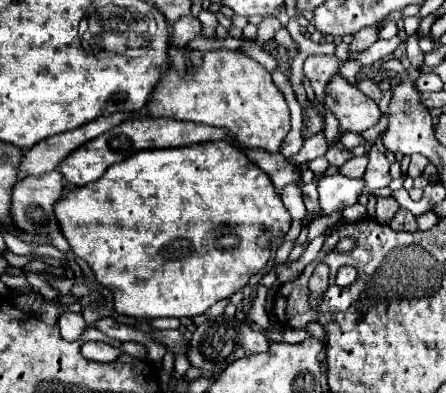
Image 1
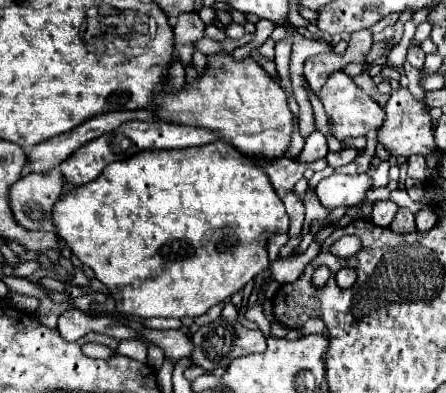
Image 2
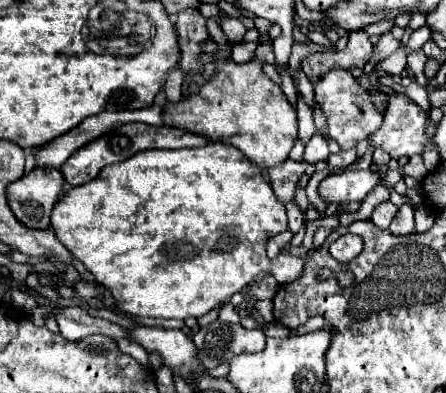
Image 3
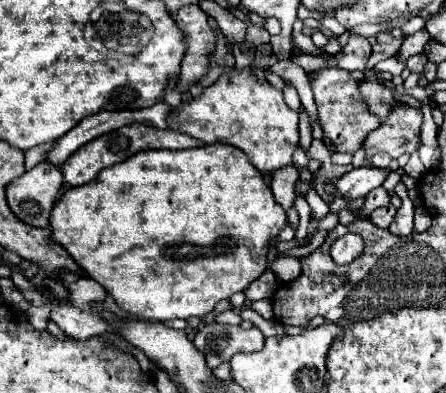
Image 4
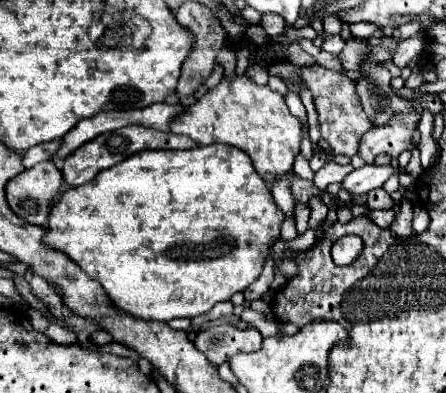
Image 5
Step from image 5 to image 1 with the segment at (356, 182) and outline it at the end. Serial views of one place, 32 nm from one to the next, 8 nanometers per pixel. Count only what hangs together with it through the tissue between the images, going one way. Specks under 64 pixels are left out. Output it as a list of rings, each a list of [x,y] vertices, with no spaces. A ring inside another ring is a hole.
[[[342,174],[326,176],[318,182],[318,194],[320,194],[320,206],[326,214],[352,206],[358,202],[366,182],[364,178],[348,178]]]

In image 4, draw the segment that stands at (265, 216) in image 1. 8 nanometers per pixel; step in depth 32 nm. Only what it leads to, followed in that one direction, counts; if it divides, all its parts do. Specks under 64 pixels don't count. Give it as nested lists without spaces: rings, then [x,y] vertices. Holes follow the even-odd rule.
[[[210,144],[192,150],[144,150],[120,164],[104,168],[96,176],[96,180],[66,190],[62,198],[54,204],[50,214],[50,226],[52,226],[50,240],[66,248],[66,252],[70,252],[70,256],[78,262],[78,266],[90,278],[100,282],[124,312],[144,320],[172,320],[172,318],[206,316],[220,300],[228,300],[234,292],[242,292],[244,288],[248,288],[266,270],[268,264],[266,254],[268,254],[270,240],[278,236],[280,226],[284,224],[286,224],[286,212],[280,208],[280,204],[276,204],[270,186],[260,176],[260,172],[252,166],[248,156],[244,156],[240,148],[232,148],[228,144]]]

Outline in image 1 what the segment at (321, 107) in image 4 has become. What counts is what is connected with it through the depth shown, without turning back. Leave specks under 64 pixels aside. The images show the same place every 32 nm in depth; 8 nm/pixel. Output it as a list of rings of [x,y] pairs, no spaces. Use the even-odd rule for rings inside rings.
[[[334,74],[324,90],[324,106],[340,122],[340,136],[346,132],[362,134],[378,124],[382,110],[374,100],[350,84],[342,74]]]

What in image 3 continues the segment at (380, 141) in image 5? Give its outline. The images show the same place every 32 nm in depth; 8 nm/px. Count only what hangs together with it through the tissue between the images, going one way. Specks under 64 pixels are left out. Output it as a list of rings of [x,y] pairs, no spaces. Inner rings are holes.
[[[392,92],[384,124],[368,138],[374,148],[386,150],[394,160],[400,156],[420,154],[426,144],[426,114],[408,96]]]

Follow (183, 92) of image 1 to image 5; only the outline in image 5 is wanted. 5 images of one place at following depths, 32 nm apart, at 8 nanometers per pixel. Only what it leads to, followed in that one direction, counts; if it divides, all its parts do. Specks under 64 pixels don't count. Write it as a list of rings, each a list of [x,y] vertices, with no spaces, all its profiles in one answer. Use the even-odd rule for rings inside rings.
[[[246,76],[222,80],[216,88],[208,90],[208,94],[172,122],[172,132],[190,136],[198,144],[224,142],[244,150],[252,158],[256,172],[268,184],[292,172],[302,140],[300,122],[290,114],[282,94],[268,86],[256,86]]]

